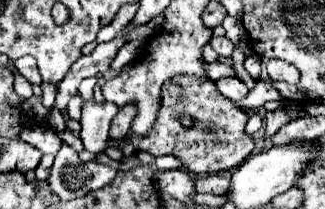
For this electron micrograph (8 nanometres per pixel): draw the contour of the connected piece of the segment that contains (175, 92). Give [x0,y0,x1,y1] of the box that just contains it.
[124,75,254,175]

